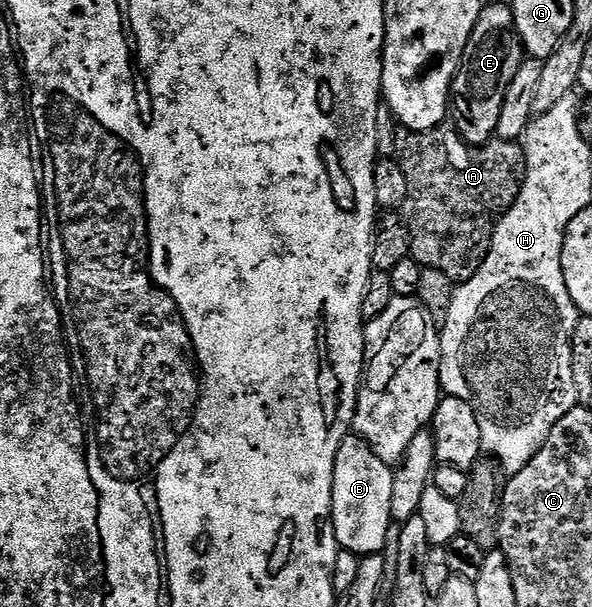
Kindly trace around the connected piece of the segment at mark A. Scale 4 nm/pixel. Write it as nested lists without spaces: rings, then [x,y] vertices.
[[[446,125],[430,131],[410,131],[407,136],[402,143],[402,175],[406,178],[407,199],[400,206],[400,214],[410,234],[410,259],[420,268],[431,267],[453,281],[470,279],[486,259],[490,237],[499,218],[517,201],[526,175],[523,148],[517,142],[497,137],[480,147],[471,147],[457,130]]]

